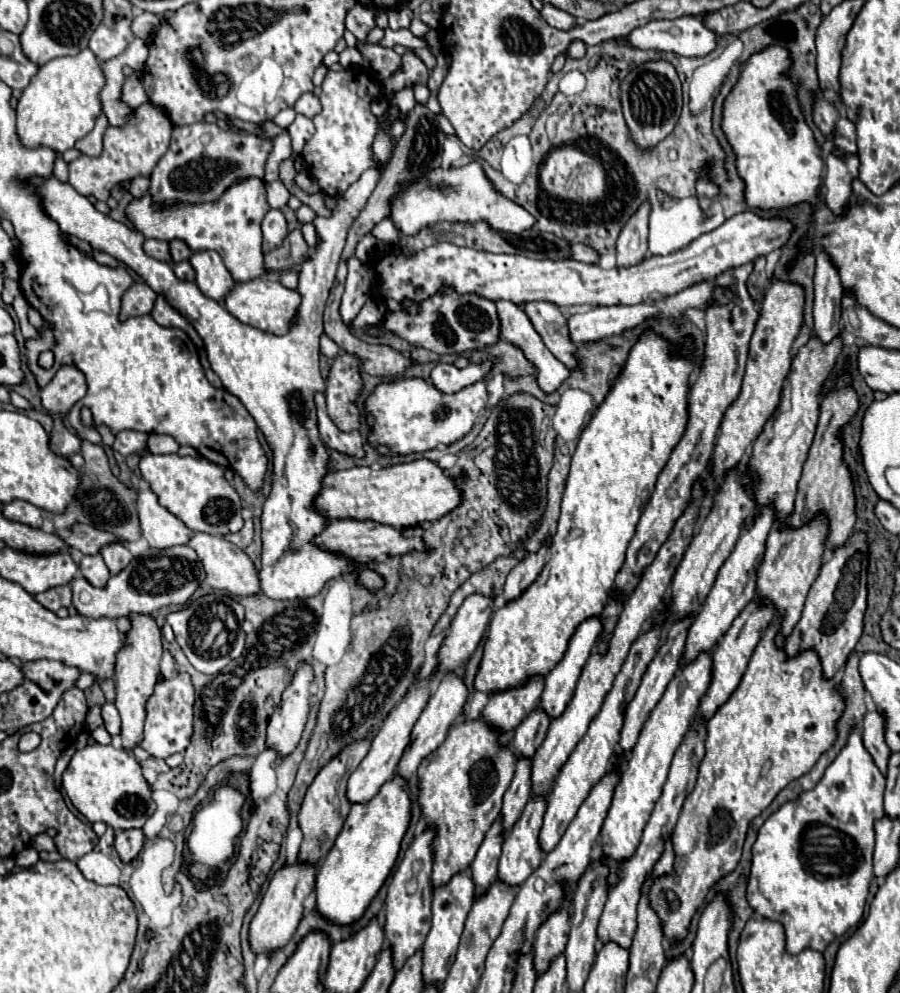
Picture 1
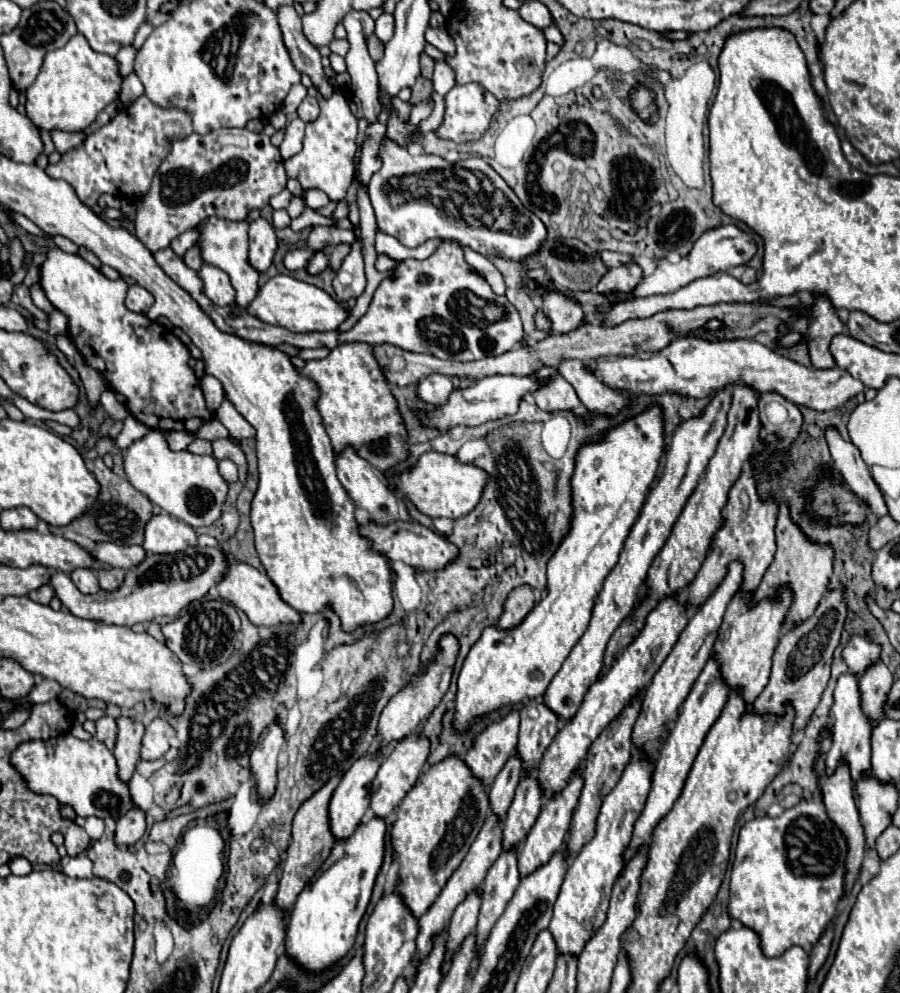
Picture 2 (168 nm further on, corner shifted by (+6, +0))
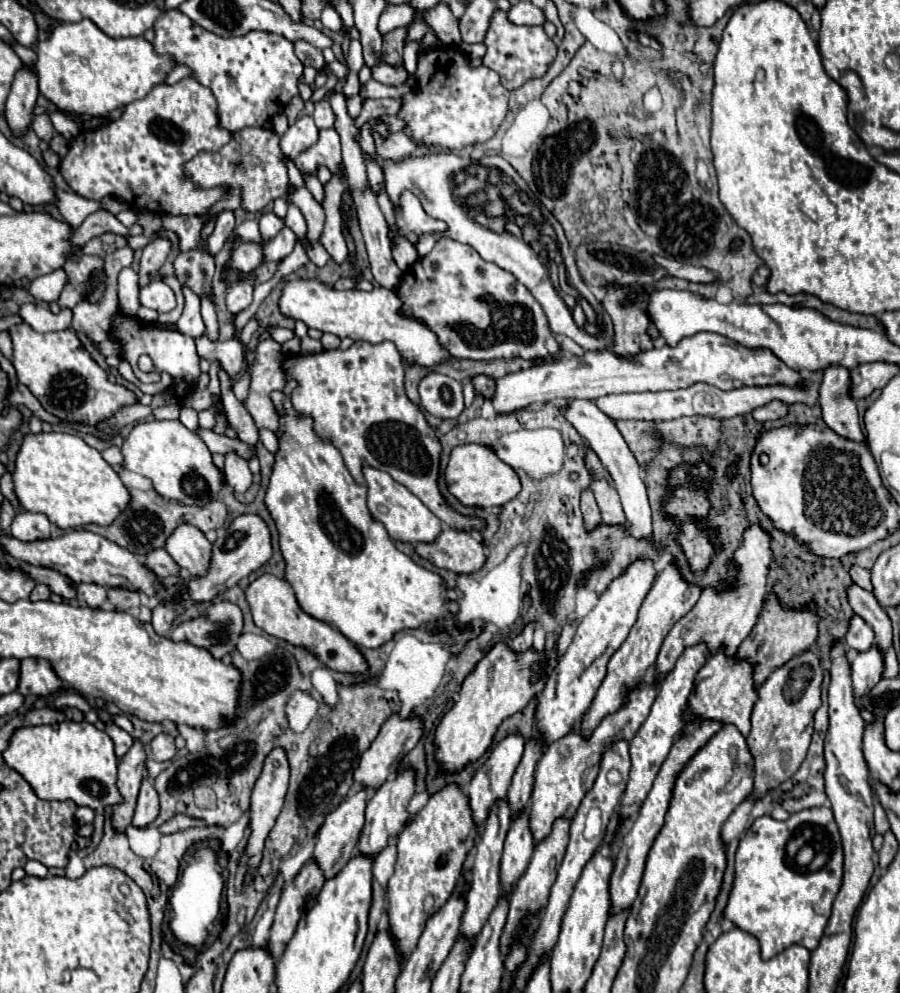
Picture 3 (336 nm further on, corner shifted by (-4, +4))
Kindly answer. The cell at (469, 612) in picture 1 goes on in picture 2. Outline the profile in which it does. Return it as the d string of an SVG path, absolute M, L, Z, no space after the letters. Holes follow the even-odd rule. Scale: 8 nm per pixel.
M445 635L441 639L441 653L439 657L429 665L427 673L421 677L415 677L403 691L399 691L383 709L381 717L379 717L379 727L377 727L377 749L385 751L391 743L401 741L405 737L411 737L413 733L417 733L419 725L431 715L431 711L439 705L441 697L445 695L449 681L451 681L451 669L455 665L457 659L457 651L459 651L459 643L453 635Z

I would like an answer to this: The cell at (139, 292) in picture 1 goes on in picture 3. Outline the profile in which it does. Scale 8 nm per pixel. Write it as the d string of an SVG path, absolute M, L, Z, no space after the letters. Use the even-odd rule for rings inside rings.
M155 279L155 281L151 281L149 285L141 287L141 291L139 291L139 301L141 301L143 307L155 309L155 311L159 311L159 313L167 313L167 311L175 309L175 305L177 305L171 287L167 287L161 279Z

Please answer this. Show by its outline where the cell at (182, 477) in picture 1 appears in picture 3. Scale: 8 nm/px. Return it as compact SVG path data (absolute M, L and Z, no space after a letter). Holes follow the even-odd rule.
M179 419L173 421L147 421L131 429L123 447L123 465L125 469L147 477L153 483L153 489L171 501L181 505L203 507L209 503L225 485L223 471L213 463L211 451L189 431Z

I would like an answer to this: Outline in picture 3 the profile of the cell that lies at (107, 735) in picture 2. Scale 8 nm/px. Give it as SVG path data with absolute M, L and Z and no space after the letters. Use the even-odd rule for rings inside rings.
M113 721L105 723L105 733L113 739L113 743L115 743L115 755L121 759L129 751L129 747L133 745L133 737L127 731L123 731L121 727L117 727Z

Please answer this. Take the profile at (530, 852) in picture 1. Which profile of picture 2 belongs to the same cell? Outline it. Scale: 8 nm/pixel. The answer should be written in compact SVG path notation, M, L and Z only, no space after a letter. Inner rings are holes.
M503 851L499 859L489 869L481 891L483 891L483 903L479 911L479 923L477 923L477 943L485 943L489 937L489 931L493 929L493 923L501 917L501 911L505 911L509 899L513 897L515 889L519 885L519 871L517 871L517 851Z

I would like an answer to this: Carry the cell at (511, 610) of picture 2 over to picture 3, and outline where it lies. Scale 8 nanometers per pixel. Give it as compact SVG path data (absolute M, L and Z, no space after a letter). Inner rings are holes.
M535 621L527 623L527 625L523 627L523 631L513 637L511 647L513 647L515 651L523 651L523 649L529 649L529 647L531 647L531 641L533 641L533 627L535 627Z

